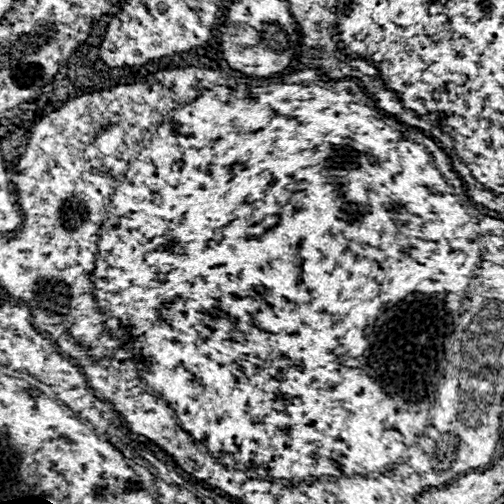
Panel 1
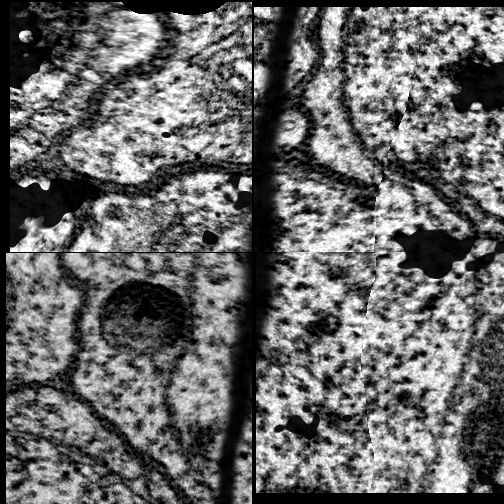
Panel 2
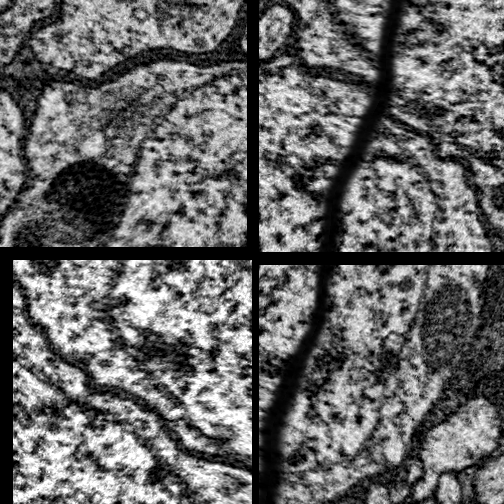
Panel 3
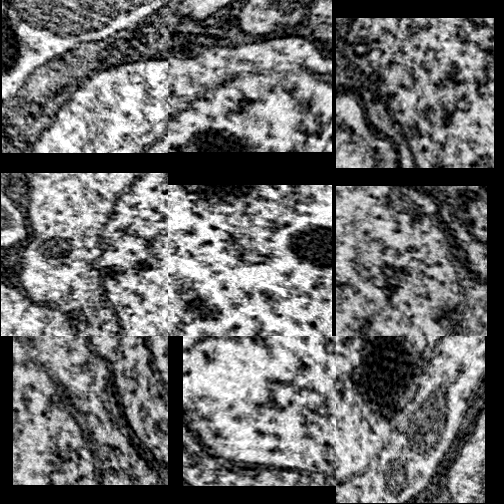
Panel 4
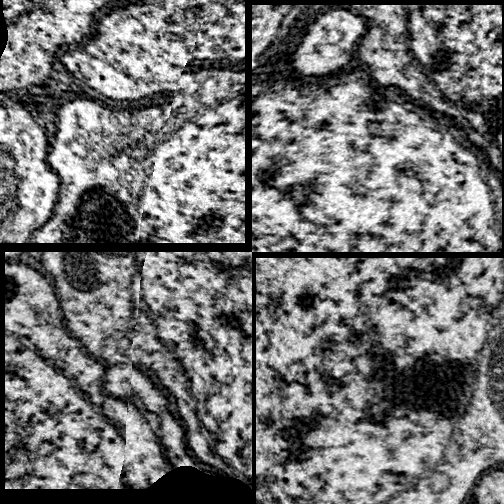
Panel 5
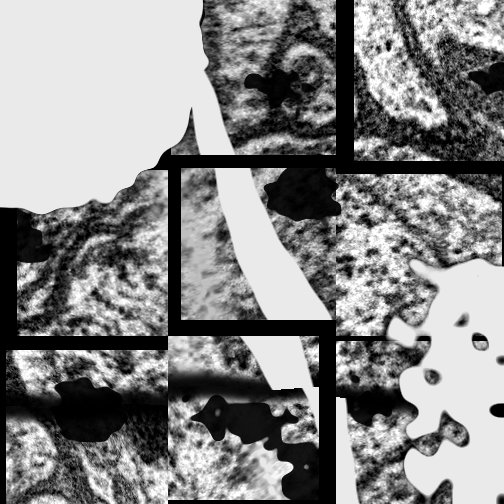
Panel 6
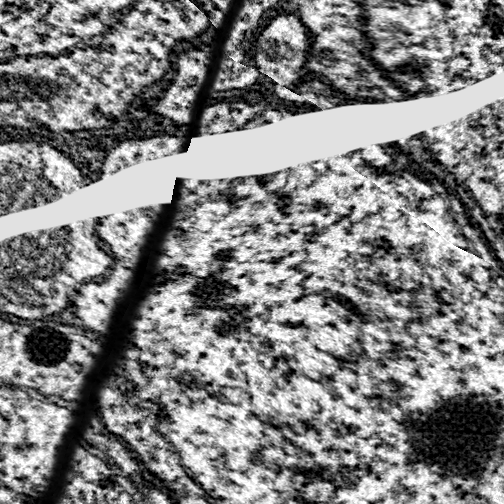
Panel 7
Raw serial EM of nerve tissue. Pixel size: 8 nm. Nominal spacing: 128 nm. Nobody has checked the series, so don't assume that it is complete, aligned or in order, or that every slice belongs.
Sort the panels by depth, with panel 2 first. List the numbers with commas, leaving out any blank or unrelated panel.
2, 3, 5, 7, 1, 6, 4

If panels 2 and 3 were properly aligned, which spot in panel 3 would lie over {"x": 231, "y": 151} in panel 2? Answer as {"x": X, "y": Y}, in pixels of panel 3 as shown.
{"x": 166, "y": 35}

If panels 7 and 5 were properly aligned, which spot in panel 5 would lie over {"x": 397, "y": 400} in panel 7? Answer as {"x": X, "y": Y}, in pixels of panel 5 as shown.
{"x": 370, "y": 348}

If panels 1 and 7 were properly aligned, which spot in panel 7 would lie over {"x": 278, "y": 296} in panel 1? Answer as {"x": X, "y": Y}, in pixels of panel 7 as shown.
{"x": 312, "y": 358}

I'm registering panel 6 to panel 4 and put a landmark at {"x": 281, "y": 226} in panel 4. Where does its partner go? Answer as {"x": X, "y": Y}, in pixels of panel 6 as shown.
{"x": 243, "y": 300}

